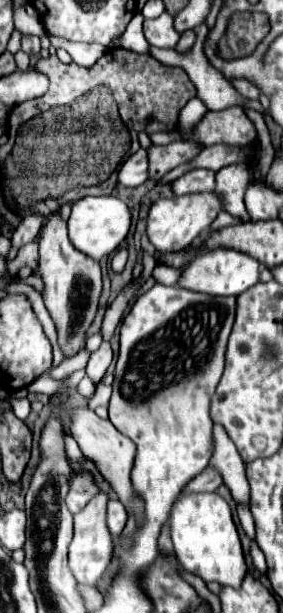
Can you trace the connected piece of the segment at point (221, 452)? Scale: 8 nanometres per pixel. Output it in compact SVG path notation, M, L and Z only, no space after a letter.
M214 423L214 457L210 465L222 473L224 483L230 489L236 505L248 505L250 489L244 475L244 461L220 423Z

